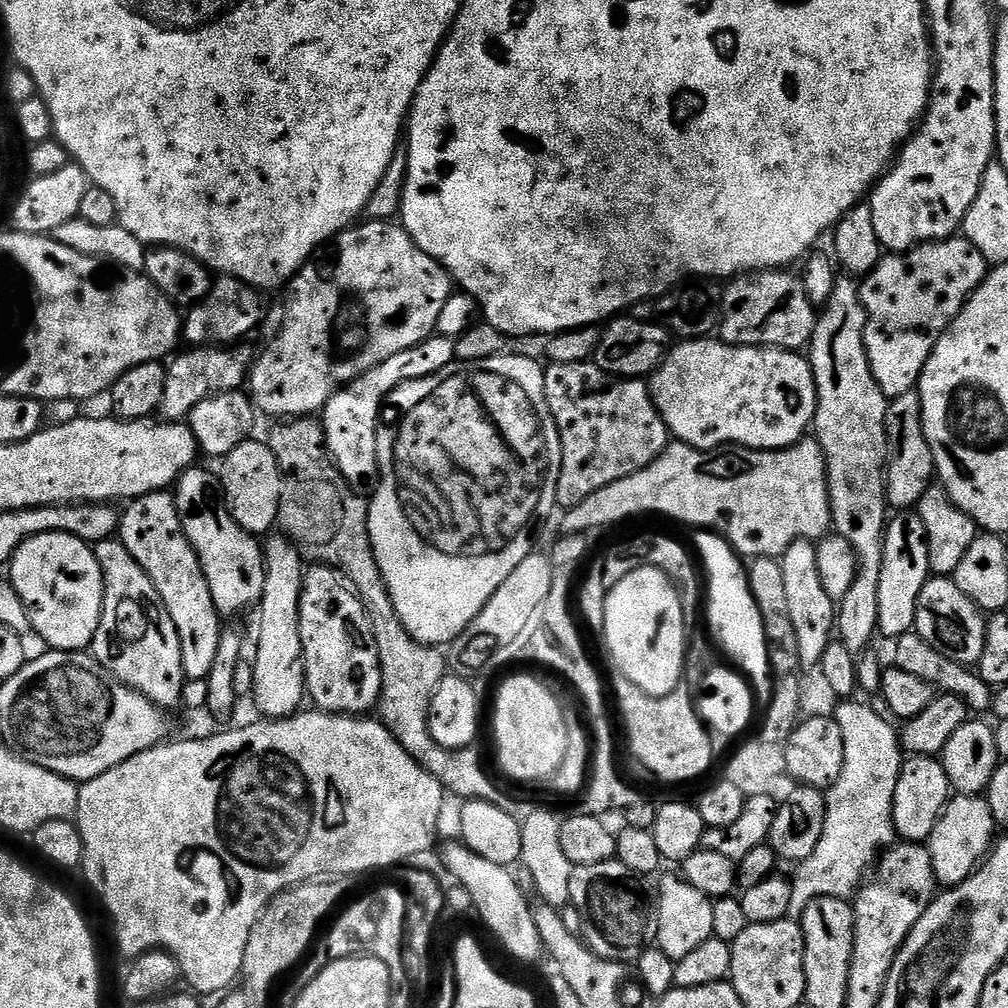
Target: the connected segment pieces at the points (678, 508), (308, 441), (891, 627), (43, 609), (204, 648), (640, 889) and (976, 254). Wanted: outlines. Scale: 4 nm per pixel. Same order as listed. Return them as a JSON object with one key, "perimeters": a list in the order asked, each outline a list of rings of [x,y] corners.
{"perimeters":[[[[805,438],[792,448],[779,448],[777,452],[761,452],[758,448],[739,446],[731,450],[702,452],[689,444],[669,443],[666,451],[653,464],[646,466],[646,470],[638,470],[638,474],[622,478],[622,482],[610,482],[610,486],[598,490],[598,494],[590,494],[586,502],[578,502],[578,506],[567,509],[563,513],[563,531],[568,534],[592,534],[595,528],[608,528],[643,512],[673,516],[684,524],[697,524],[695,527],[700,530],[715,530],[744,558],[779,558],[794,542],[819,542],[829,535],[833,527],[828,497],[828,467],[820,443],[814,438]]],[[[288,418],[277,424],[280,425],[266,437],[266,443],[278,462],[285,485],[296,484],[296,492],[288,490],[281,497],[276,524],[279,531],[287,536],[288,541],[294,545],[301,560],[312,566],[335,568],[362,602],[372,627],[374,642],[378,646],[378,662],[382,674],[382,690],[378,705],[379,719],[388,727],[390,734],[394,734],[394,738],[400,743],[402,750],[406,750],[406,754],[410,754],[410,758],[414,758],[414,762],[418,762],[418,766],[422,766],[422,770],[426,770],[451,795],[453,792],[454,795],[461,796],[461,801],[464,802],[470,800],[490,802],[494,806],[506,810],[511,816],[523,817],[526,808],[523,808],[518,801],[503,796],[492,785],[491,778],[484,773],[484,768],[480,765],[480,756],[476,753],[475,747],[459,748],[456,752],[450,752],[438,747],[434,742],[428,729],[428,715],[430,714],[430,702],[434,702],[434,690],[438,690],[438,686],[446,675],[446,669],[444,669],[445,653],[443,656],[440,653],[443,651],[439,647],[420,644],[414,638],[410,638],[406,626],[402,626],[402,622],[394,610],[394,602],[390,598],[388,589],[384,586],[384,579],[380,573],[378,562],[372,554],[372,543],[368,533],[369,501],[360,493],[352,491],[352,488],[344,481],[344,475],[332,463],[332,458],[328,455],[328,449],[324,442],[323,423],[316,418]]],[[[896,514],[884,529],[882,578],[878,581],[878,632],[889,642],[907,636],[915,629],[918,594],[930,578],[930,550],[926,546],[926,526],[915,514]]],[[[47,532],[30,538],[13,554],[10,561],[10,583],[28,611],[31,631],[37,632],[48,643],[49,649],[58,652],[78,652],[87,649],[96,637],[100,615],[104,609],[104,575],[96,561],[96,553],[85,541],[65,532]]],[[[168,490],[151,492],[139,496],[125,508],[128,509],[125,512],[121,511],[118,516],[118,539],[126,546],[126,550],[130,550],[134,562],[142,566],[142,570],[154,586],[160,607],[164,609],[164,614],[170,618],[170,622],[174,622],[174,630],[178,634],[182,650],[182,670],[185,677],[188,680],[207,681],[210,670],[214,670],[214,654],[218,654],[222,617],[214,606],[214,598],[210,594],[206,574],[200,569],[200,560],[196,556],[196,551],[192,549],[192,543],[182,530],[182,522],[178,518],[176,509],[176,497]]],[[[617,859],[594,866],[573,867],[570,904],[580,912],[584,943],[601,960],[636,962],[646,949],[657,943],[660,913],[653,893],[651,896],[644,884],[645,877],[636,875]]],[[[949,238],[946,240],[933,240],[931,244],[919,244],[917,248],[911,248],[909,252],[885,255],[884,259],[880,261],[880,265],[872,272],[869,272],[867,276],[863,277],[858,291],[864,303],[866,314],[868,315],[868,321],[864,327],[864,345],[868,351],[868,361],[872,367],[874,378],[885,396],[889,398],[901,396],[902,394],[913,391],[919,385],[920,375],[930,358],[930,354],[934,350],[934,346],[942,338],[944,331],[952,324],[954,317],[964,309],[964,304],[978,290],[978,286],[984,281],[984,277],[988,275],[989,271],[990,266],[986,262],[986,258],[982,258],[982,254],[967,238]]]]}

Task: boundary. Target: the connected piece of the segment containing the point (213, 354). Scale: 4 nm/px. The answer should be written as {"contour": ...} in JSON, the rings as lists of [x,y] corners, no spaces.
{"contour":[[[196,346],[188,350],[192,352],[181,351],[171,361],[173,364],[167,365],[166,386],[160,399],[159,415],[168,422],[184,422],[198,402],[220,396],[223,392],[243,389],[250,375],[254,352],[253,349],[251,352],[248,348],[236,347],[240,346]]]}

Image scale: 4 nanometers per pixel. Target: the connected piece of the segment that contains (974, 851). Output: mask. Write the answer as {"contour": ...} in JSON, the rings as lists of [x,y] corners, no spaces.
{"contour":[[[953,795],[944,807],[944,813],[940,815],[936,828],[926,841],[937,885],[945,889],[955,888],[957,884],[970,878],[992,851],[997,836],[994,814],[990,814],[990,806],[983,795]]]}

